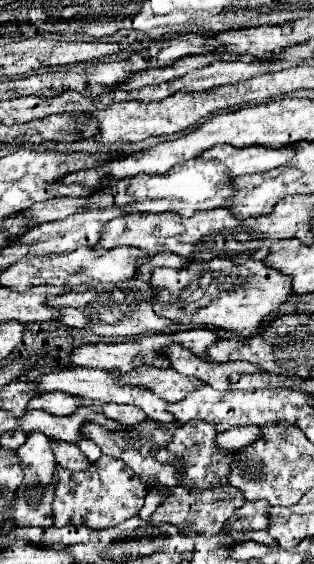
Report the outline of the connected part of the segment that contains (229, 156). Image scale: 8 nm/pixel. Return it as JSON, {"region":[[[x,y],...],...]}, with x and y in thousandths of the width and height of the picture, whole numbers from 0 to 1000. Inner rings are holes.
{"region":[[[691,255],[653,270],[640,270],[646,280],[691,280],[723,294],[723,305],[736,316],[768,309],[812,309],[812,305],[850,305],[869,301],[908,284],[933,280],[933,262],[742,262],[729,255]]]}

